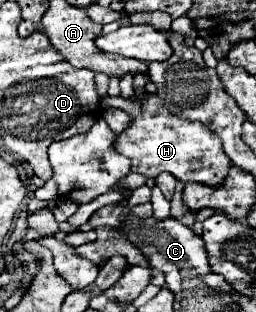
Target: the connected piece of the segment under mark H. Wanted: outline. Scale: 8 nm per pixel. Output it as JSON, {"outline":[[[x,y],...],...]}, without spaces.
{"outline":[[[146,94],[142,98],[142,108],[144,108],[142,114],[132,120],[132,126],[126,128],[118,136],[118,142],[116,142],[116,150],[132,160],[132,172],[138,172],[146,178],[156,178],[160,172],[170,172],[172,176],[176,176],[182,182],[200,182],[206,186],[220,186],[226,180],[226,176],[232,168],[232,162],[224,154],[220,138],[214,132],[204,128],[204,124],[200,124],[200,122],[184,120],[184,116],[172,114],[156,94]]]}

